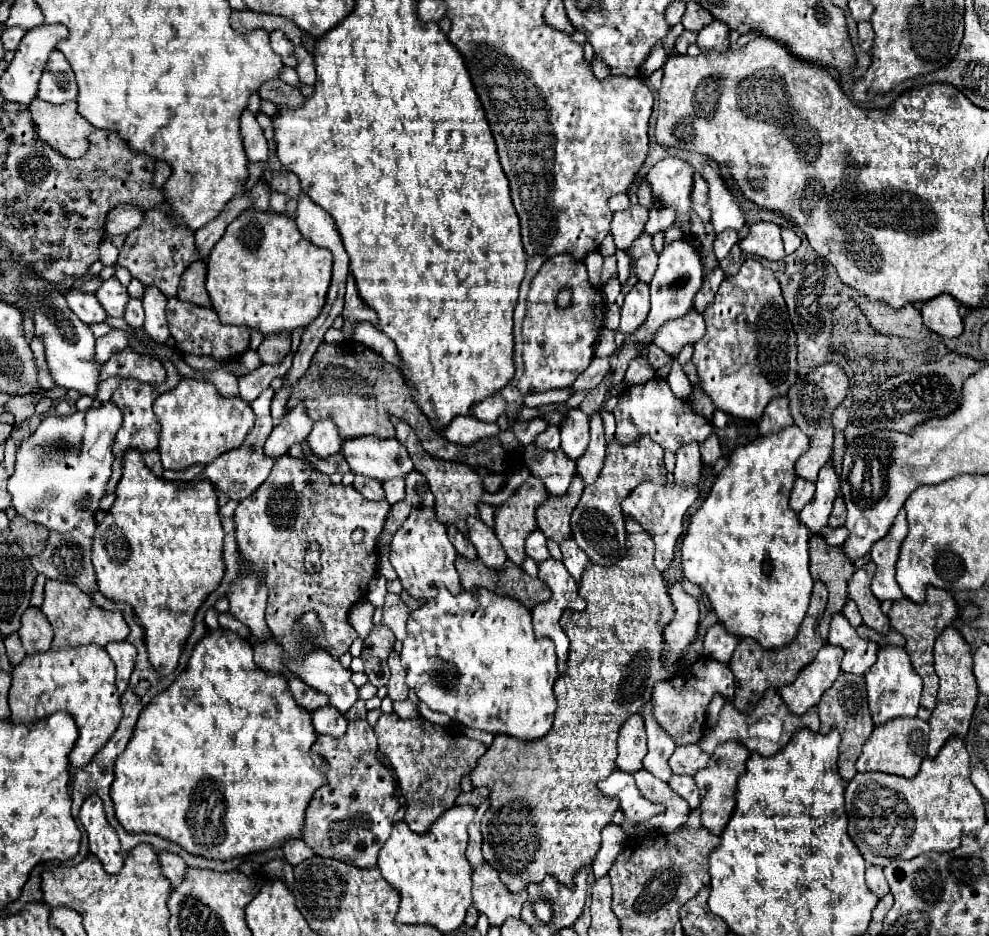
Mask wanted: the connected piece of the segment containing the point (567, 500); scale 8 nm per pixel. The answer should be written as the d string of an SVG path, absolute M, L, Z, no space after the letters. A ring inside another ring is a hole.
M579 474L573 476L573 482L569 490L563 496L549 496L541 506L537 506L537 528L555 542L561 542L571 534L569 518L573 508L577 506L581 492L585 488L585 482Z

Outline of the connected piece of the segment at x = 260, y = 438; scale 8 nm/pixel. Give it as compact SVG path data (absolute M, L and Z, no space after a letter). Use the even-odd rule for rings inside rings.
M267 388L257 400L251 402L251 408L253 408L257 420L255 420L253 430L247 434L243 446L237 450L229 450L225 454L221 454L221 458L207 464L203 474L199 474L199 478L207 478L215 486L219 486L231 500L245 500L247 496L251 496L265 482L265 478L269 476L269 470L273 468L273 458L265 456L265 452L263 452L263 442L273 430L273 420L271 420L271 412L269 412L269 404L271 404L273 396L275 396L275 390Z

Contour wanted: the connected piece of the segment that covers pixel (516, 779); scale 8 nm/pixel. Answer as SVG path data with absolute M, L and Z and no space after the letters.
M633 546L627 550L625 558L613 566L589 562L579 582L579 594L587 600L587 608L583 612L565 610L561 616L561 628L571 648L567 662L569 670L559 674L555 682L559 708L553 728L547 736L531 742L505 734L495 736L493 744L469 774L473 786L487 786L491 792L491 808L481 822L483 858L499 870L503 884L511 892L525 890L529 882L541 882L545 874L571 886L575 872L595 860L601 844L601 830L619 808L617 798L605 798L597 782L615 770L617 734L623 722L639 712L647 698L651 698L655 682L669 678L669 672L661 666L661 642L663 628L673 618L675 608L661 572L653 566L653 546Z

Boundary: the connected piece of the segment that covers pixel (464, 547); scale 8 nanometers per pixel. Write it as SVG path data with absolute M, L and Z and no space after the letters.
M449 524L447 530L449 530L449 538L451 538L451 542L453 542L457 554L465 554L465 558L475 558L475 556L477 556L475 548L471 546L471 542L469 542L467 536L463 536L453 524Z

